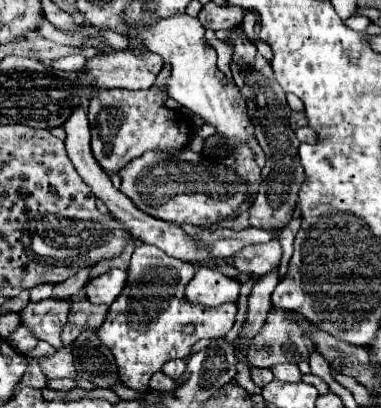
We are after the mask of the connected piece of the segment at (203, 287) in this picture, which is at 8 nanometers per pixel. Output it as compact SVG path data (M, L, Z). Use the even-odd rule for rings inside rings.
M200 267L194 279L186 285L186 299L190 303L200 303L208 307L236 301L238 295L240 295L240 281L212 267Z

